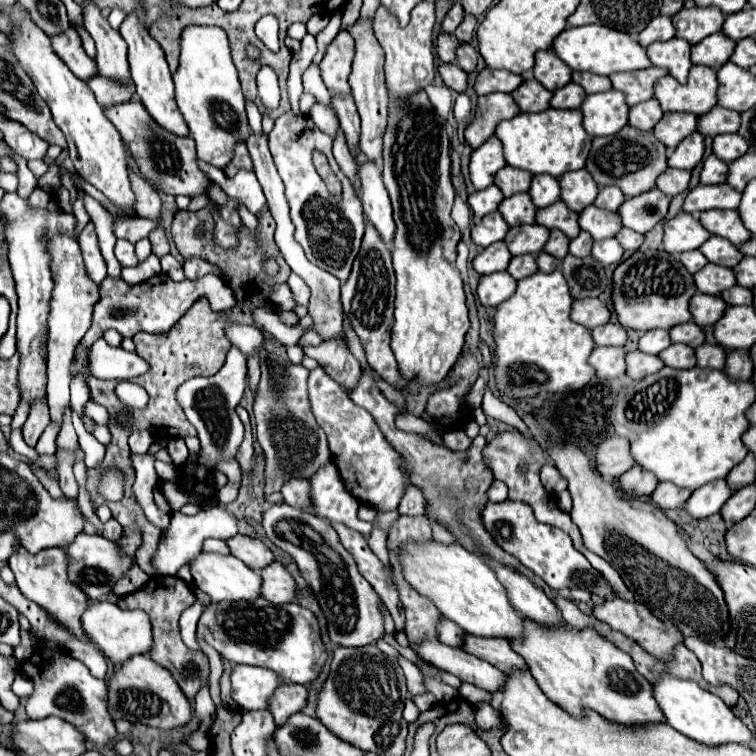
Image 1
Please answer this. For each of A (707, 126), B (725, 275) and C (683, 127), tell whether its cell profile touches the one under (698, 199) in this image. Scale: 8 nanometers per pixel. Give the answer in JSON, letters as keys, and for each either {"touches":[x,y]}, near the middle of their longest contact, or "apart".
{"A":"apart","B":"apart","C":"apart"}

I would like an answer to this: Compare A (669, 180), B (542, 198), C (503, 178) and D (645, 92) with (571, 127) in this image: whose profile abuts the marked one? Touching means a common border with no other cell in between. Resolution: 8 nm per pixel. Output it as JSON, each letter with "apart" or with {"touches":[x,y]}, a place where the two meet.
{"A":"apart","B":{"touches":[545,173]},"C":{"touches":[520,168]},"D":"apart"}

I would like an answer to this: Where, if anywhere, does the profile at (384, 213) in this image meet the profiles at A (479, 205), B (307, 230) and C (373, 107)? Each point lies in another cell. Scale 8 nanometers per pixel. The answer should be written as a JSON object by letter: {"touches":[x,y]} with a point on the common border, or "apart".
{"A":"apart","B":{"touches":[362,207]},"C":{"touches":[373,161]}}

